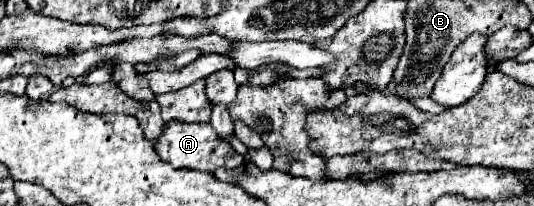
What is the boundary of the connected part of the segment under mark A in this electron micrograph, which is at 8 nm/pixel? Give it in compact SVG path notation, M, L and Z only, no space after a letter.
M172 120L164 126L162 136L158 136L154 142L156 154L174 168L194 168L204 172L214 172L216 168L236 168L244 162L244 158L224 140L216 140L216 132L210 124L184 124L178 120Z

